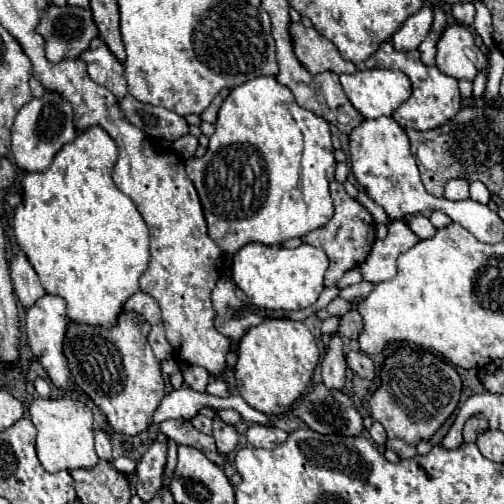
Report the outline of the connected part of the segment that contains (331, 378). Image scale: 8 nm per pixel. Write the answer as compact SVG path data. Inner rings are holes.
M332 335L326 355L322 359L322 381L330 389L342 389L344 387L344 375L346 375L346 361L344 361L344 345L340 335Z

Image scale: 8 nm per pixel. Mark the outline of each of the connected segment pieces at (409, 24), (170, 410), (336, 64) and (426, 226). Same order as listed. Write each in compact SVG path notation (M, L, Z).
M426 5L418 13L410 15L404 25L392 35L392 45L396 51L412 51L418 49L420 41L428 35L432 25L432 9Z
M180 387L176 391L172 391L170 395L166 395L156 413L154 413L154 419L152 423L162 423L166 419L192 419L202 407L212 407L212 409L236 409L246 421L252 421L252 423L260 423L260 425L266 425L268 423L268 417L256 409L252 409L238 393L230 395L230 397L214 397L214 395L208 395L208 393L198 393L190 387Z
M290 23L290 37L296 59L312 73L356 73L356 65L342 59L338 49L324 39L314 27L304 27L302 23Z
M414 215L408 219L408 227L412 229L412 233L418 237L418 239L428 239L436 233L436 227L428 221L428 217L424 215Z

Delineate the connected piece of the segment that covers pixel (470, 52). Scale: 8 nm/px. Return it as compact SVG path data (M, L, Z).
M448 25L436 43L436 67L456 79L474 79L486 65L486 55L476 47L470 27Z

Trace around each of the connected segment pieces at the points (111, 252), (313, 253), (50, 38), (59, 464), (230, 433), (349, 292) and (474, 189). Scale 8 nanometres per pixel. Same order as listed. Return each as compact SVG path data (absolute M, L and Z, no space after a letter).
M94 125L80 131L72 143L66 143L46 171L26 173L20 183L22 201L14 209L16 241L24 249L44 289L66 299L68 317L76 323L112 327L126 299L140 289L138 279L150 259L148 227L134 201L126 197L110 177L116 159L114 139L102 127Z
M248 243L234 255L232 279L246 293L252 305L262 309L306 309L316 303L324 289L324 273L328 269L328 257L322 249L312 245L300 245L296 249L270 247L262 243Z
M48 5L36 25L36 33L44 39L46 59L60 63L64 59L76 59L82 51L86 51L90 47L90 41L98 35L98 29L88 9Z
M38 397L28 407L30 419L38 429L36 437L36 451L42 467L48 473L56 473L62 469L78 469L78 467L92 467L98 463L94 451L94 427L92 427L92 411L86 403L70 397L62 399L44 399Z
M220 415L214 417L214 433L212 433L212 437L216 439L218 451L220 451L220 453L226 453L226 455L228 455L228 453L236 447L236 443L238 443L238 431L236 431L236 427L230 425L230 423L226 423L226 421L222 421Z
M360 281L358 285L350 285L350 287L346 287L346 289L342 289L340 291L340 297L342 299L346 299L346 301L356 301L356 303L360 303L370 291L372 291L372 283L368 283L368 281Z
M472 181L472 183L470 183L470 199L478 201L478 203L488 203L488 201L490 201L490 191L486 189L484 183Z

